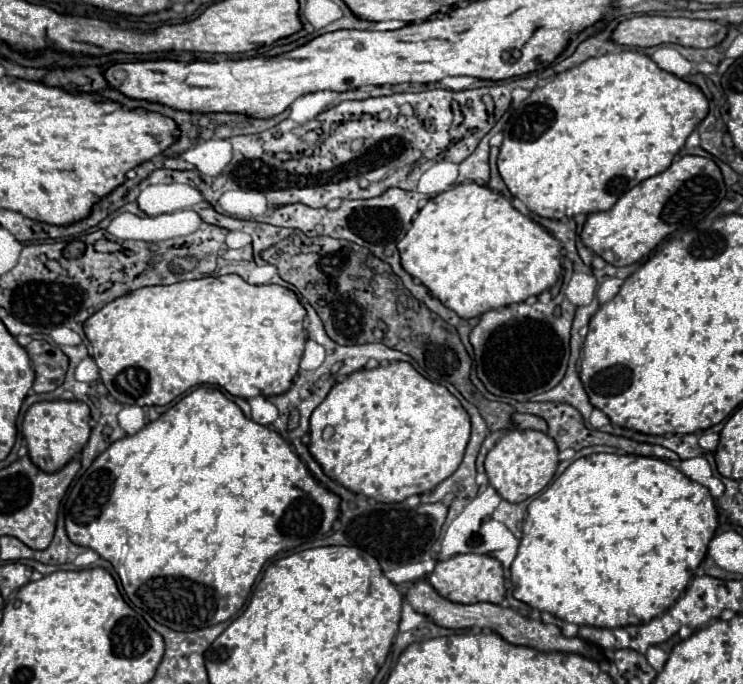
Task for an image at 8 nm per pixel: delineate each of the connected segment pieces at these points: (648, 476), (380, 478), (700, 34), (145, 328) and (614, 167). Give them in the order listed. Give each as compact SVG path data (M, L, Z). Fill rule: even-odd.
M593 454L589 458L575 460L557 480L553 480L551 486L547 486L537 498L531 500L527 506L527 516L523 520L523 538L519 544L517 558L511 564L511 582L513 582L513 596L531 608L537 608L541 612L549 612L565 622L573 622L579 626L597 626L597 628L621 628L627 624L633 624L633 614L649 622L655 616L663 614L687 588L691 582L697 566L703 562L707 554L707 544L713 538L715 530L719 526L719 510L715 506L713 496L705 486L699 482L693 482L681 470L671 466L669 462L663 462L659 458L651 456L619 456L619 454Z
M389 362L373 370L357 370L343 382L337 382L327 398L313 410L309 434L309 452L329 478L339 480L357 494L391 504L433 490L459 468L469 442L471 422L461 402L445 386L423 378L409 362ZM327 426L331 426L335 434L323 440L321 434Z
M633 16L617 26L613 40L623 46L651 48L661 44L679 44L691 48L713 48L719 46L727 36L727 24L715 20L689 20L689 18L667 18L667 16Z
M227 274L227 276L209 276L209 278L201 278L201 280L189 280L189 282L177 282L171 286L147 286L147 288L139 288L131 294L125 294L113 302L109 302L107 306L103 306L99 312L95 312L87 322L85 322L85 336L93 346L93 360L99 366L101 372L101 382L105 384L105 388L109 390L109 396L113 396L119 404L137 404L137 406L167 406L169 402L173 402L177 396L185 394L187 390L195 388L195 386L203 386L203 384L215 384L225 388L231 396L239 396L239 398L255 398L255 396L277 396L277 394L285 394L285 390L289 390L289 386L293 384L293 378L299 370L299 360L303 356L305 350L305 330L303 330L303 318L305 318L305 308L301 306L301 302L297 300L295 292L283 286L275 286L275 284L267 284L267 286L253 286L249 282L245 282L241 276L237 274Z
M635 50L611 52L589 58L583 64L557 74L551 82L535 88L509 116L503 128L503 146L497 168L509 192L519 198L531 212L543 218L561 220L577 214L609 210L635 182L643 182L667 170L675 154L695 126L707 116L703 92L661 70L649 56Z

